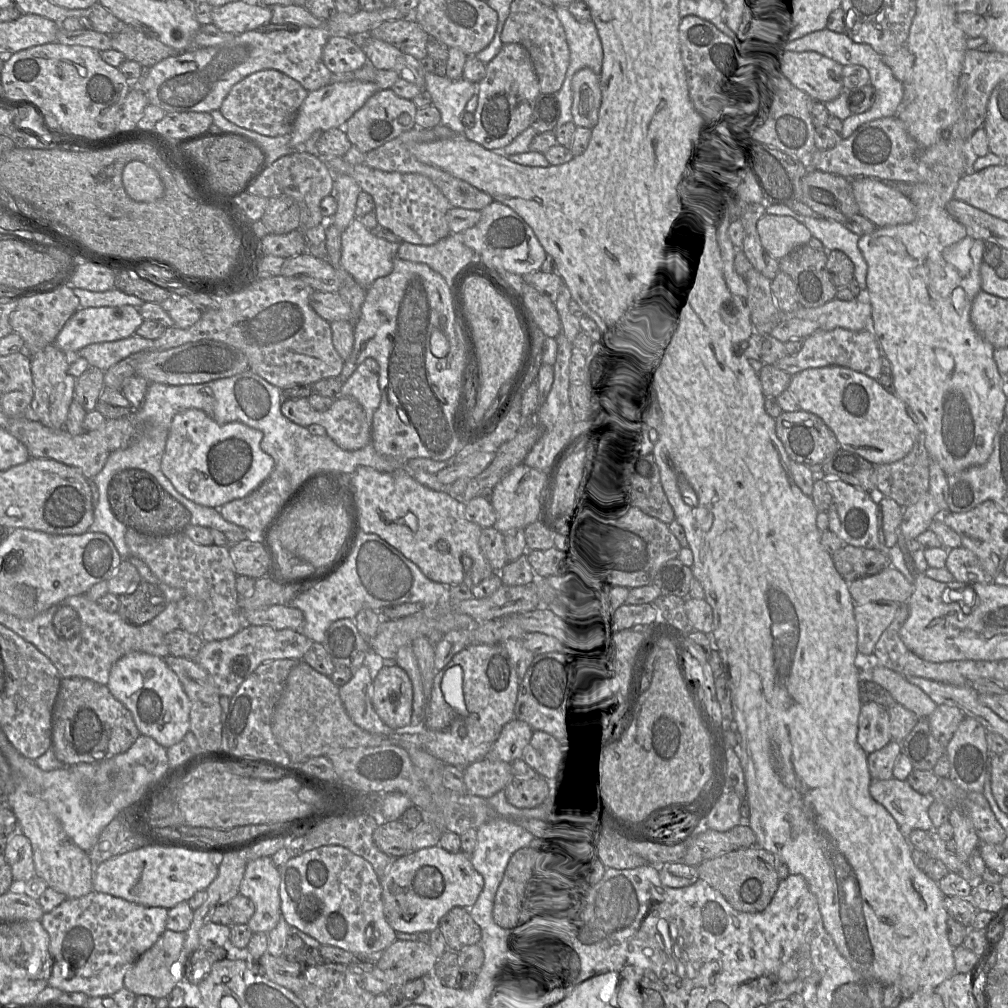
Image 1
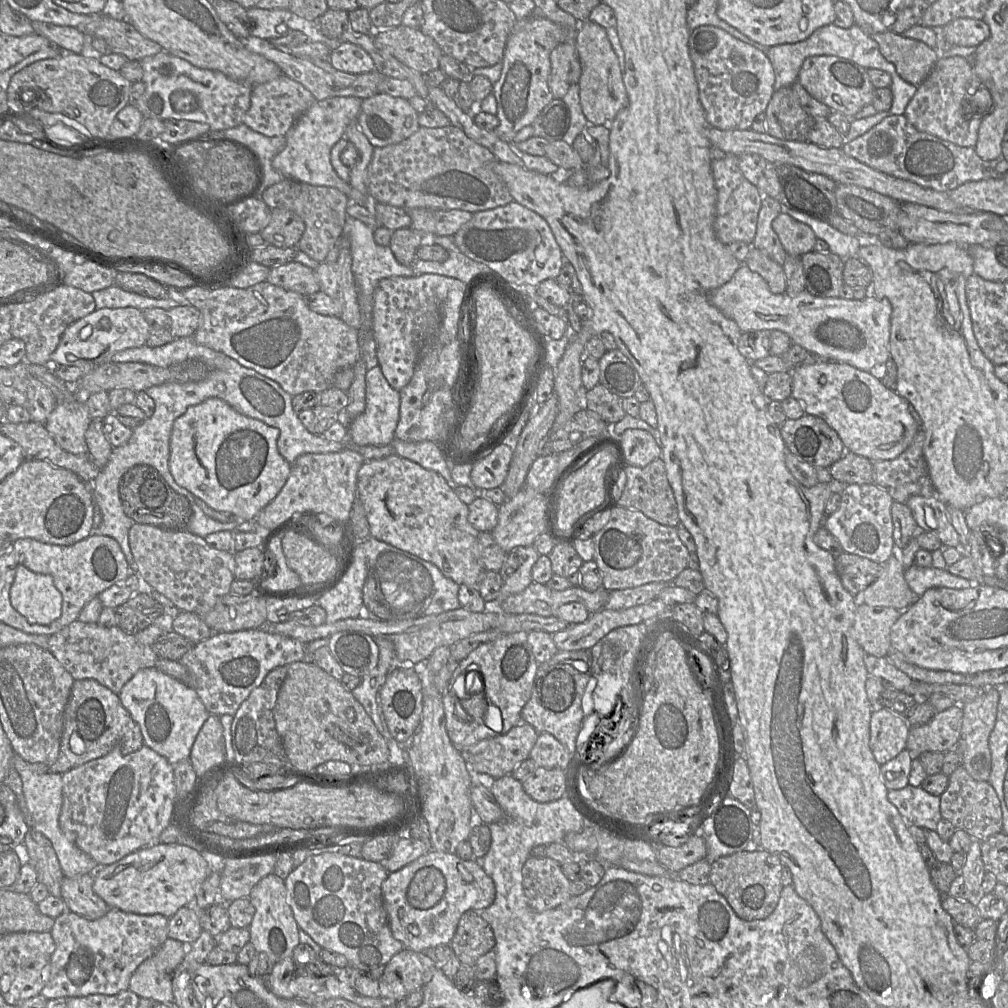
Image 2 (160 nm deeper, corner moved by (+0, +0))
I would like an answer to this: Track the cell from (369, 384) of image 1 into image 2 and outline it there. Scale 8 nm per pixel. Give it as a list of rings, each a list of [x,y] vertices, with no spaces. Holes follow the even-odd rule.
[[[379,365],[365,374],[365,409],[347,425],[347,438],[352,446],[391,444],[399,420],[400,395],[386,380]]]

